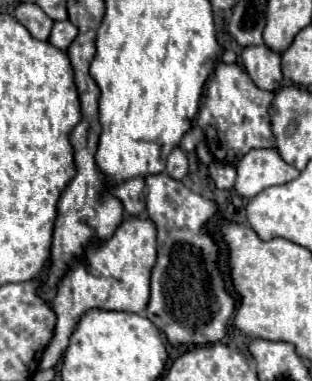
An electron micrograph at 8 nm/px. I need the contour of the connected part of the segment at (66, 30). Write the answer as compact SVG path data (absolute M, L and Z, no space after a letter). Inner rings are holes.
M57 21L53 25L51 35L49 35L49 43L65 53L67 47L71 45L71 41L75 39L75 35L77 35L77 29L75 29L75 25L71 21Z

